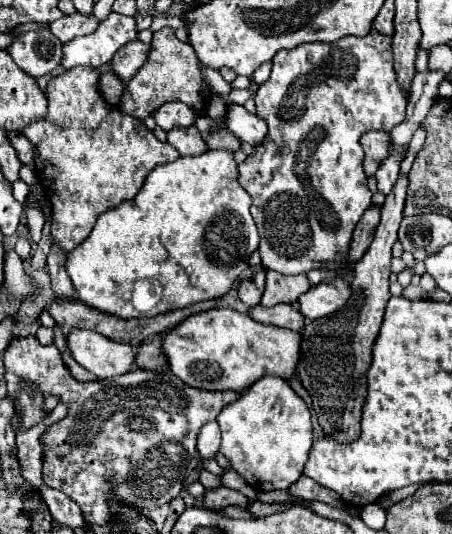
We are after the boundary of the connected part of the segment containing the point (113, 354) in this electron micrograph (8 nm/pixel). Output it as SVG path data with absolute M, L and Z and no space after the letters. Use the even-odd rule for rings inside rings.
M70 330L68 346L76 362L98 378L126 374L134 364L132 346L118 344L94 330Z

